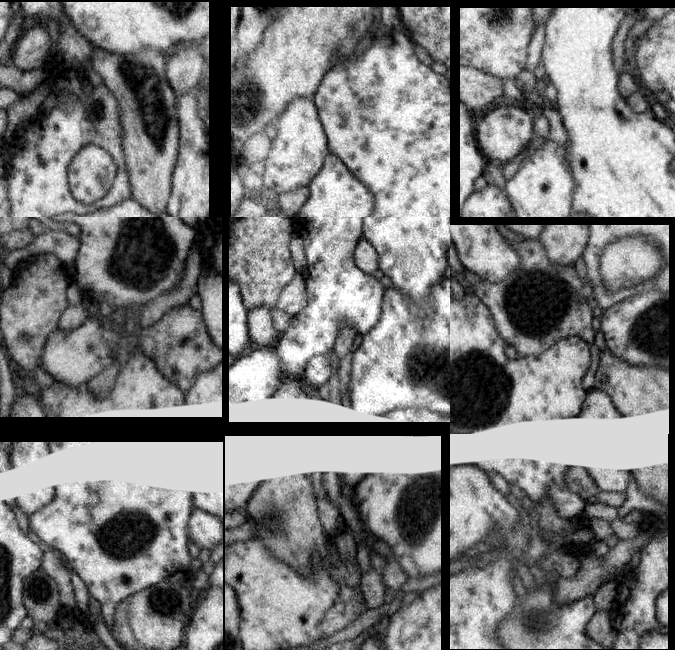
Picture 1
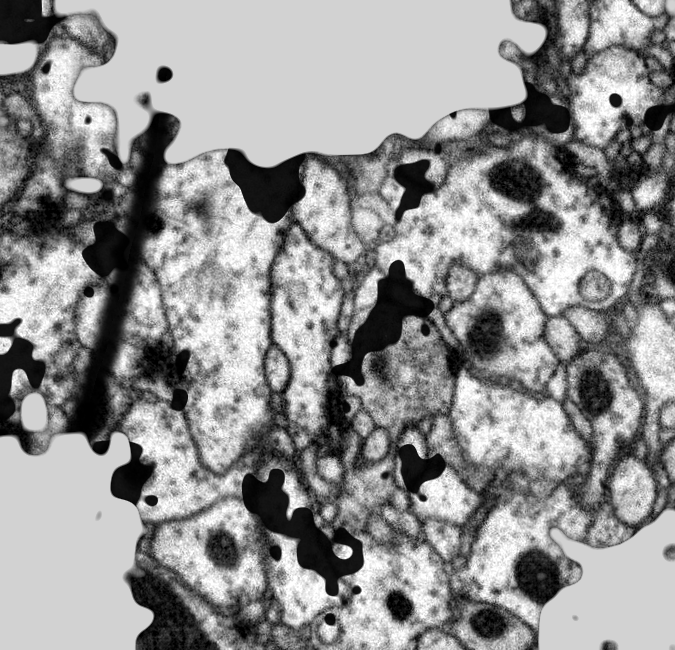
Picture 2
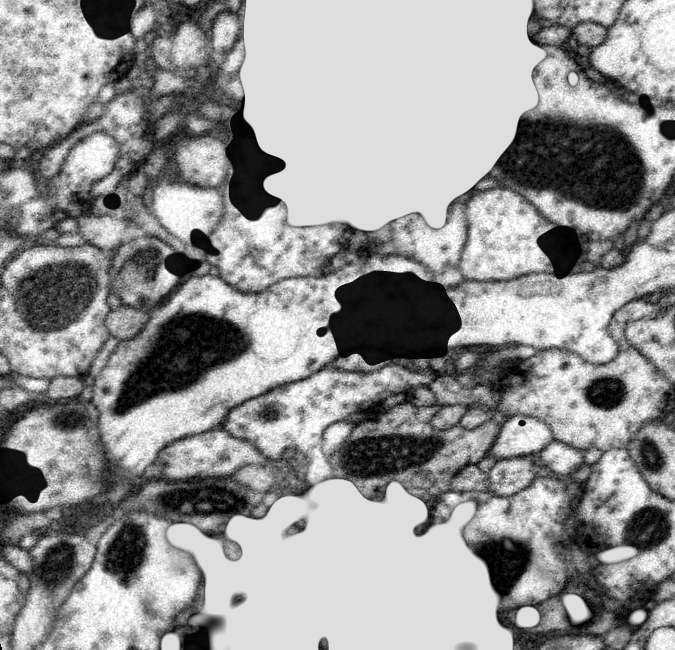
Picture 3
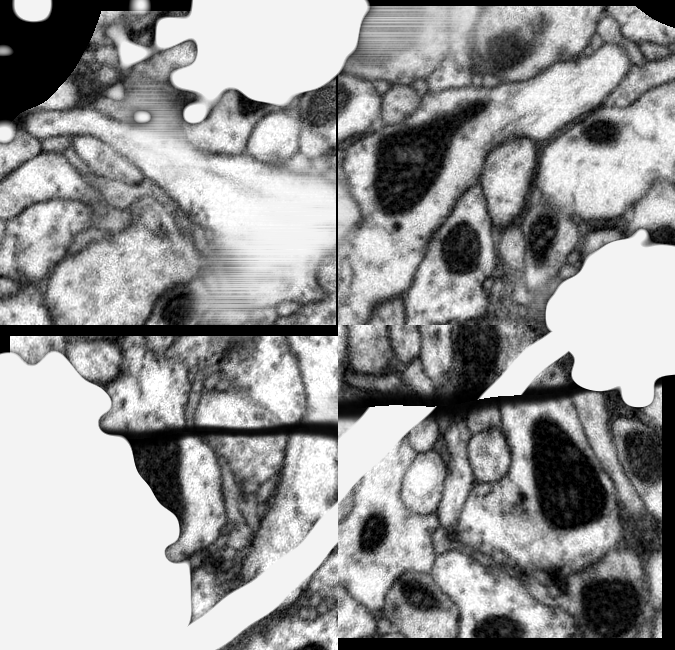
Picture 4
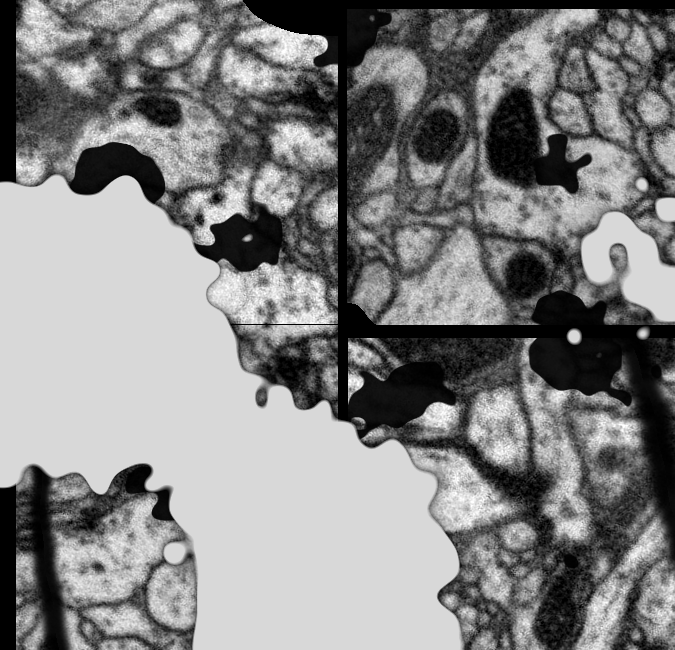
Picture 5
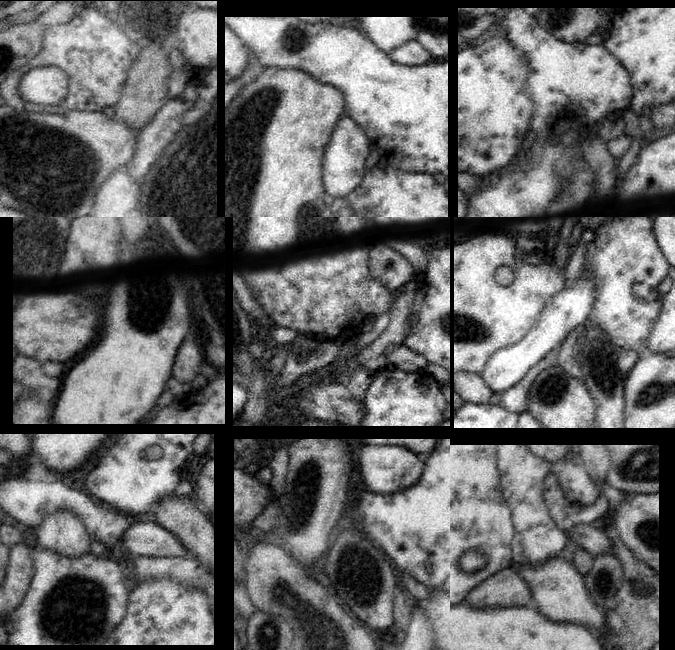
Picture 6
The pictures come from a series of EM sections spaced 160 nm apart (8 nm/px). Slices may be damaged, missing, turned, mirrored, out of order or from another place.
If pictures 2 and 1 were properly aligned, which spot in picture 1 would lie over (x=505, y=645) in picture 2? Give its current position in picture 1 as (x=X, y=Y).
(x=163, y=614)

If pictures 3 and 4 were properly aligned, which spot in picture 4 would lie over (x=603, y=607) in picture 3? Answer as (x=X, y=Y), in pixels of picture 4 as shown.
(x=604, y=615)

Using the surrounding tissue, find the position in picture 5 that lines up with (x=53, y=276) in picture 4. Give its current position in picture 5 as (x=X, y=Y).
(x=260, y=133)

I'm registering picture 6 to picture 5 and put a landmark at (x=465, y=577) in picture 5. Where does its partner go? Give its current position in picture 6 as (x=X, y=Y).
(x=171, y=444)

